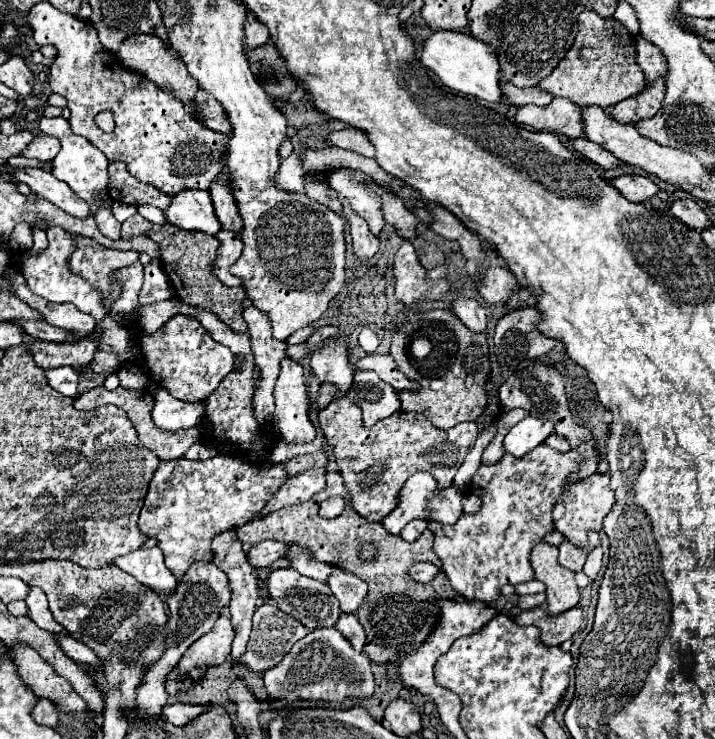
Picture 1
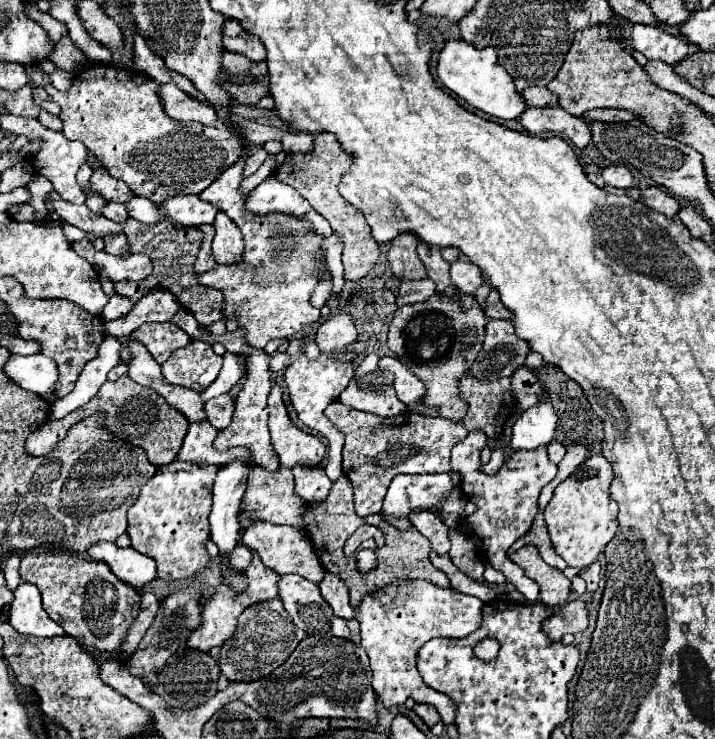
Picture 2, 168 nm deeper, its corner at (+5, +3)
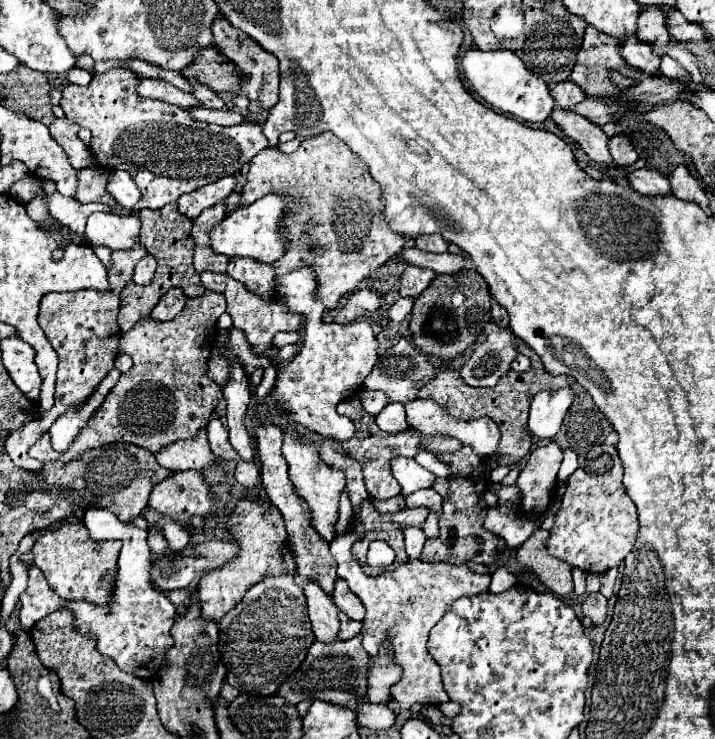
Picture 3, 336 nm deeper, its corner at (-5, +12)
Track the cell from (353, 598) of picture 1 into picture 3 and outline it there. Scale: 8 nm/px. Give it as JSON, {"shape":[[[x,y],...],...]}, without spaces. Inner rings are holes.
{"shape":[[[342,578],[336,580],[336,588],[334,588],[332,598],[334,598],[334,604],[340,608],[340,612],[344,612],[348,618],[358,620],[358,622],[364,618],[362,602],[354,592],[350,592],[346,580],[342,580]]]}

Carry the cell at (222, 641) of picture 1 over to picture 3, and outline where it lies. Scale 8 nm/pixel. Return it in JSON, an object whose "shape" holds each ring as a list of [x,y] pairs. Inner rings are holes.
{"shape":[[[254,494],[244,496],[226,522],[232,540],[238,544],[238,556],[230,560],[230,564],[222,564],[222,568],[210,570],[202,576],[198,584],[198,598],[202,604],[202,616],[206,620],[220,620],[236,602],[244,596],[244,592],[256,584],[258,580],[270,574],[294,574],[296,564],[288,546],[288,534],[282,522],[282,516],[276,508],[262,508],[262,500]]]}

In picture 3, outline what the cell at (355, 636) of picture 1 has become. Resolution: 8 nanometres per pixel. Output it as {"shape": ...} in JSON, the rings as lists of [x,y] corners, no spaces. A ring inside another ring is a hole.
{"shape":[[[342,612],[338,614],[338,618],[340,618],[340,640],[350,640],[350,638],[360,634],[362,622],[354,622],[346,614],[342,614]]]}

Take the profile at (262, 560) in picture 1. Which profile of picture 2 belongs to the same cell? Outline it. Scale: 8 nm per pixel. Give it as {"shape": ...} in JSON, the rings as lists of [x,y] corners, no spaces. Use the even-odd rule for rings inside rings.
{"shape":[[[238,545],[236,549],[234,549],[234,553],[230,555],[230,565],[234,567],[234,569],[246,569],[248,565],[250,565],[250,561],[252,561],[252,549],[250,547],[246,547],[246,545]]]}

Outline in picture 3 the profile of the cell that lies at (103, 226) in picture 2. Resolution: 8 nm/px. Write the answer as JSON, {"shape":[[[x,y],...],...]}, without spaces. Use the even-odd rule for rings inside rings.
{"shape":[[[96,212],[86,224],[86,238],[92,246],[108,246],[110,250],[134,248],[140,232],[138,216],[116,216],[110,212]]]}

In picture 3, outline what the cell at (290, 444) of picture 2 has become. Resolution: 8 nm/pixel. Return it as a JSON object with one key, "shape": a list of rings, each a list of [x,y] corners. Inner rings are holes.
{"shape":[[[292,432],[284,434],[284,446],[282,446],[284,458],[290,466],[288,474],[290,480],[294,484],[296,494],[308,504],[310,510],[310,524],[314,526],[314,530],[318,532],[318,536],[324,542],[332,542],[336,538],[336,520],[338,520],[338,502],[340,502],[340,494],[344,490],[344,474],[342,470],[334,470],[330,466],[326,466],[320,456],[318,456],[318,444],[302,444],[300,438]]]}

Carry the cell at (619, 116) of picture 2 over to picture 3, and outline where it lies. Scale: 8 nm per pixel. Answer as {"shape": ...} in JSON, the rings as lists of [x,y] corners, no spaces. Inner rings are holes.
{"shape":[[[586,98],[582,104],[576,104],[570,110],[576,112],[576,114],[580,114],[580,116],[584,116],[586,120],[590,120],[596,126],[604,126],[608,122],[614,122],[614,118],[612,118],[614,108],[610,108],[608,104],[604,104],[598,98]]]}

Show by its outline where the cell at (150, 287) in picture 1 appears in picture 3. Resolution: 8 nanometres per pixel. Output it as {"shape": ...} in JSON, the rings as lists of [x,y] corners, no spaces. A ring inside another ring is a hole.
{"shape":[[[144,256],[134,268],[134,282],[136,284],[150,284],[150,280],[154,276],[154,270],[156,270],[154,256]]]}

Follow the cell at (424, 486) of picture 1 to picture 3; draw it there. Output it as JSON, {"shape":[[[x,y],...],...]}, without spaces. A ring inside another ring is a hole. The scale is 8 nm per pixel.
{"shape":[[[394,458],[392,460],[392,476],[402,486],[402,496],[408,496],[416,490],[430,488],[434,484],[434,474],[422,468],[414,458]]]}

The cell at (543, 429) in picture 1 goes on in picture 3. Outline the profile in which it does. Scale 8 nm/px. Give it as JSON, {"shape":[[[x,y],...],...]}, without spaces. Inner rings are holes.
{"shape":[[[570,386],[552,390],[552,392],[538,392],[530,404],[530,418],[528,428],[536,438],[554,438],[562,426],[566,412],[570,410],[574,394]]]}

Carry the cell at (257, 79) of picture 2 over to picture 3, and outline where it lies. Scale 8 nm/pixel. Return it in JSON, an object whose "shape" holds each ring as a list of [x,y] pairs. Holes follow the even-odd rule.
{"shape":[[[204,48],[204,52],[198,52],[194,64],[188,64],[180,74],[188,80],[206,84],[214,92],[238,92],[240,88],[234,64],[214,52],[214,48]]]}

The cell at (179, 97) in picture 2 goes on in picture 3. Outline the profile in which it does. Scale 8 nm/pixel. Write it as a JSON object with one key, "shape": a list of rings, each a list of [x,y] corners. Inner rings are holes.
{"shape":[[[138,74],[138,94],[146,96],[146,98],[156,98],[156,100],[164,100],[170,102],[174,106],[182,106],[182,108],[194,108],[200,106],[200,102],[188,94],[178,90],[176,86],[172,86],[166,80],[158,80],[158,78],[144,78]]]}

